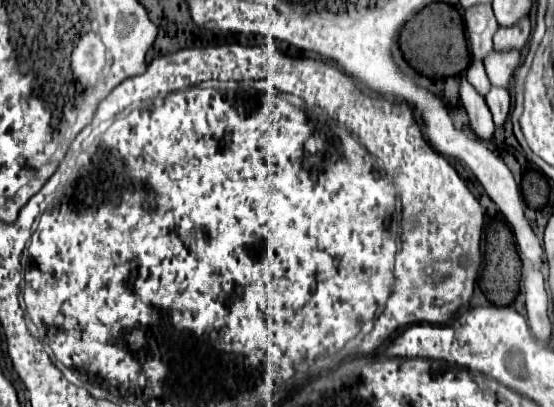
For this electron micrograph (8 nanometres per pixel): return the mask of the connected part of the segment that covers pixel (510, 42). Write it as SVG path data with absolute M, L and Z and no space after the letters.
M523 18L517 26L513 28L499 28L493 42L495 42L495 50L503 52L503 50L521 50L527 40L531 36L531 24L529 24L529 18Z

